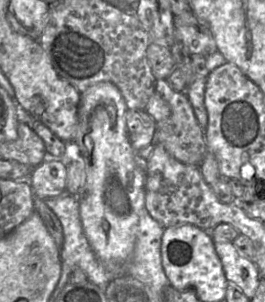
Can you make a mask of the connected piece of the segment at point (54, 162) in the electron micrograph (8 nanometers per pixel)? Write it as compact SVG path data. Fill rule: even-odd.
M45 159L33 169L29 177L34 197L46 200L67 193L67 171L68 166L61 162L61 159Z

